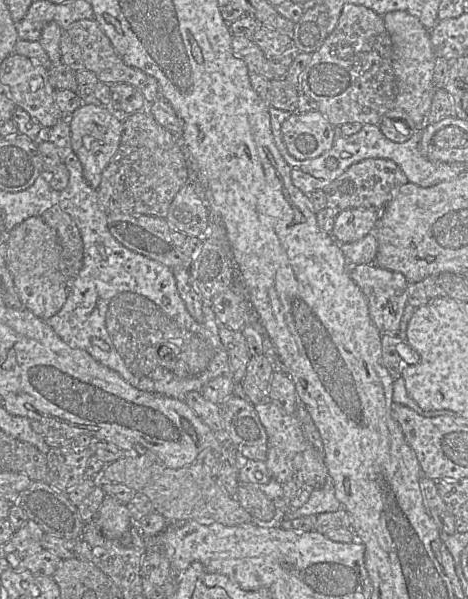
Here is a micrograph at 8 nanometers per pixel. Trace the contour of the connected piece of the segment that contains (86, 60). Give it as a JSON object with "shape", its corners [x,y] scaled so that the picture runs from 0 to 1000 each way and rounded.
{"shape":[[[203,32],[162,35],[137,50],[128,67],[128,88],[132,105],[158,119],[194,119],[212,137],[233,142],[269,139],[286,144],[301,154],[314,175],[348,165],[335,134],[299,115],[271,109]]]}

